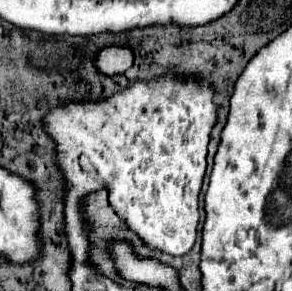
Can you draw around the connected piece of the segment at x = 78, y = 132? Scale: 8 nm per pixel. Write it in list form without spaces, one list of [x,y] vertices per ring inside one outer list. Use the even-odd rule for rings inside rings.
[[[170,76],[166,78],[158,78],[154,82],[140,82],[136,80],[134,84],[130,84],[126,90],[122,92],[116,92],[114,96],[110,98],[100,98],[98,102],[78,102],[78,104],[68,104],[66,108],[54,108],[50,110],[48,118],[46,118],[46,130],[48,134],[56,140],[56,150],[58,150],[58,166],[62,168],[64,172],[64,180],[68,184],[68,196],[66,196],[66,226],[70,228],[70,234],[68,234],[68,242],[70,242],[70,248],[72,248],[72,228],[74,226],[80,226],[80,230],[86,230],[86,220],[82,216],[82,198],[86,198],[88,194],[94,194],[102,188],[108,190],[108,202],[112,204],[116,216],[120,220],[124,220],[124,224],[146,244],[146,246],[152,246],[160,252],[166,252],[174,257],[181,257],[188,254],[196,242],[196,226],[198,226],[198,196],[200,196],[200,188],[202,188],[202,178],[204,178],[204,172],[206,172],[206,146],[208,146],[208,140],[210,140],[210,130],[216,122],[216,106],[212,102],[212,88],[204,82],[194,82],[194,80],[188,80],[188,82],[172,82]],[[80,158],[88,158],[88,166],[82,166],[80,164]]]

